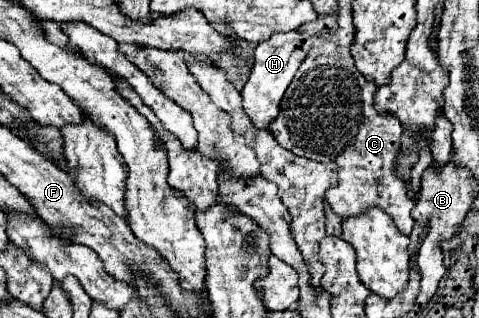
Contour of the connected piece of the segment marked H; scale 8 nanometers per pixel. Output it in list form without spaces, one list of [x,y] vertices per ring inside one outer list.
[[[308,23],[290,33],[276,33],[276,35],[272,35],[272,39],[268,39],[256,47],[254,67],[252,67],[250,79],[246,81],[246,85],[242,89],[242,99],[244,99],[244,111],[258,127],[268,127],[268,123],[272,119],[276,119],[276,115],[280,111],[282,95],[288,89],[290,81],[294,79],[298,67],[310,53],[310,49],[312,49],[312,43],[308,43]]]

